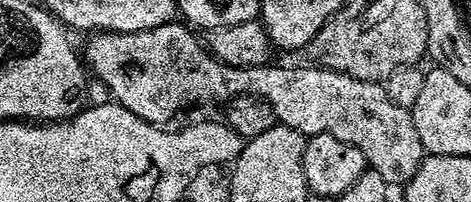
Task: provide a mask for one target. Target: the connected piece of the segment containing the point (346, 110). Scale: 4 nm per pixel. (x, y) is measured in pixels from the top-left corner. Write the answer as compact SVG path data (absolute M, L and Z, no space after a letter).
M183 22L163 23L145 31L97 31L91 36L88 48L82 51L83 58L90 64L97 80L103 83L107 94L122 104L130 113L142 117L142 121L157 125L168 125L183 107L199 99L221 99L227 101L238 95L256 95L272 106L277 120L285 127L293 127L304 136L330 133L338 141L346 141L362 149L365 164L371 170L382 173L390 185L408 183L418 171L418 165L425 157L424 146L414 129L409 108L398 105L386 93L383 82L371 83L358 77L350 77L341 71L329 71L319 65L308 67L232 67L225 65L208 50L195 30Z

